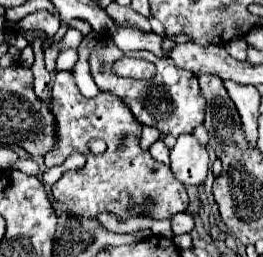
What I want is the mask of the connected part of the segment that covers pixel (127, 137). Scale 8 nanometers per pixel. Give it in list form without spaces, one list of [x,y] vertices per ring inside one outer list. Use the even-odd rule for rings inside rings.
[[[58,72],[52,84],[52,114],[56,120],[56,148],[46,154],[46,162],[64,162],[70,154],[84,154],[86,166],[80,170],[68,170],[52,186],[52,196],[56,202],[62,202],[70,212],[68,226],[76,218],[96,218],[98,214],[116,214],[128,218],[132,206],[140,204],[146,216],[152,218],[170,218],[188,208],[188,194],[180,182],[174,182],[170,168],[156,162],[148,150],[140,148],[140,130],[142,124],[136,122],[134,114],[114,94],[100,92],[96,98],[84,98],[74,84],[70,72]],[[102,138],[106,142],[106,152],[94,156],[88,148],[88,142]]]

